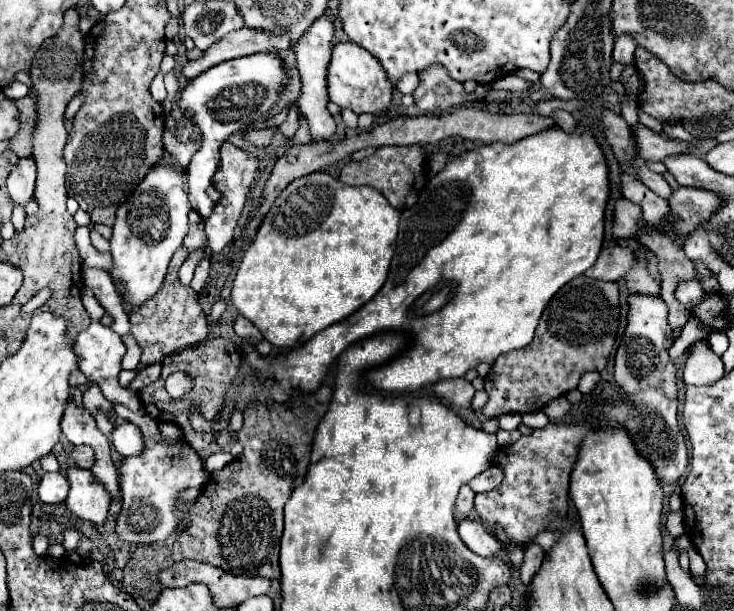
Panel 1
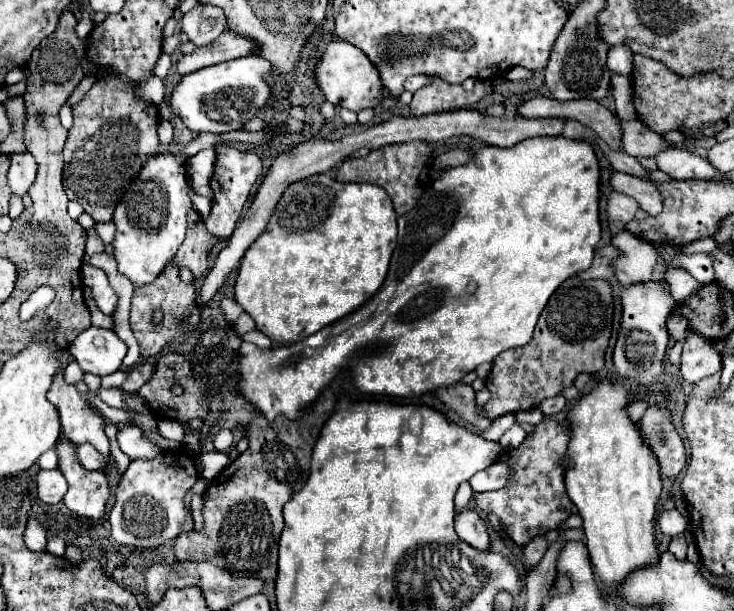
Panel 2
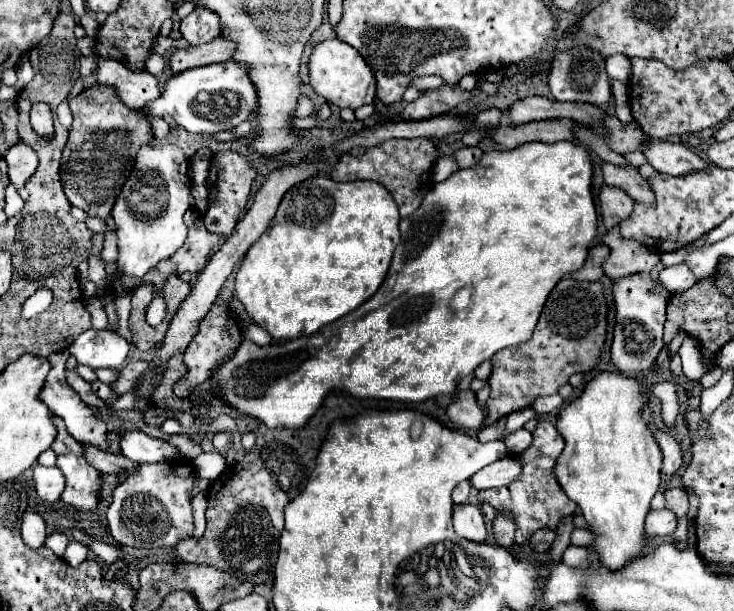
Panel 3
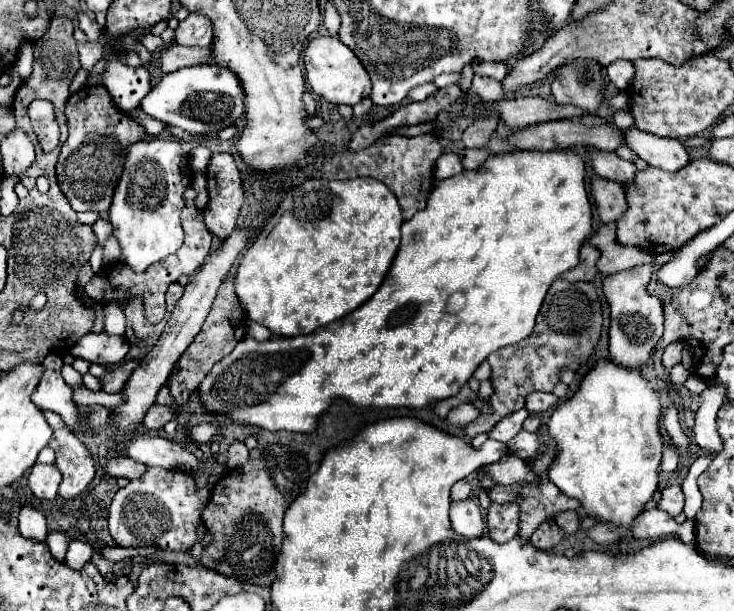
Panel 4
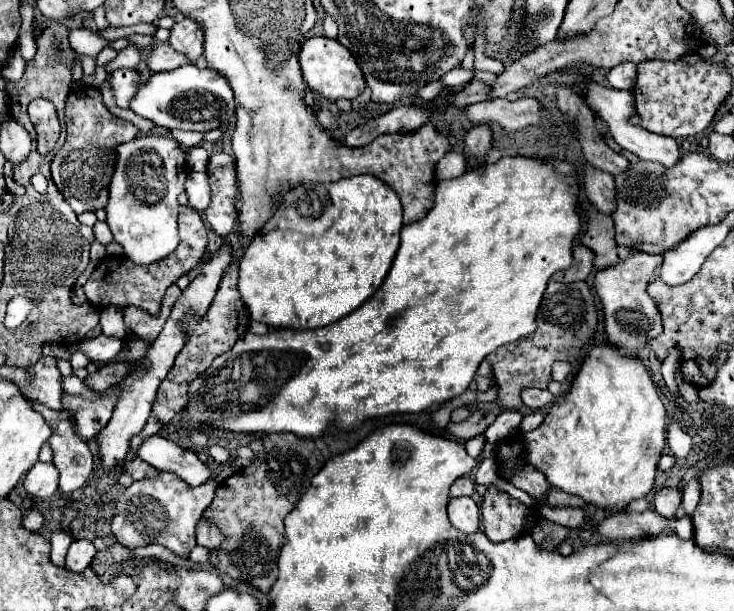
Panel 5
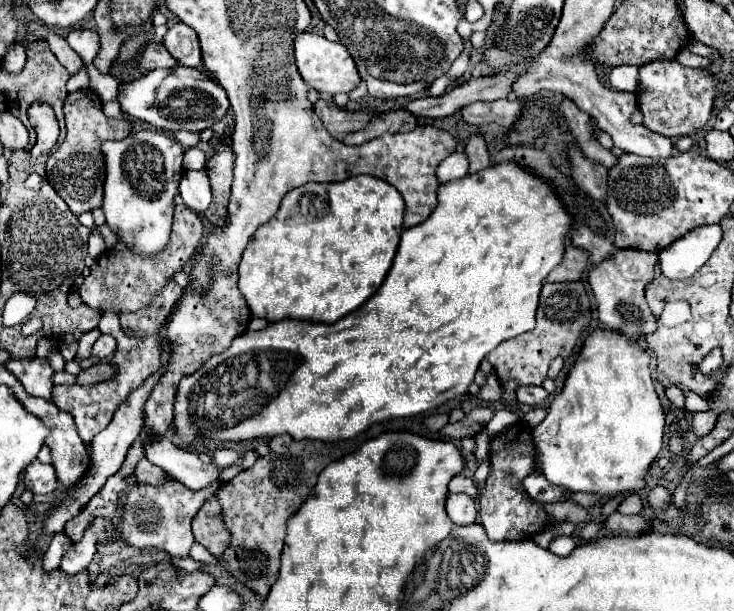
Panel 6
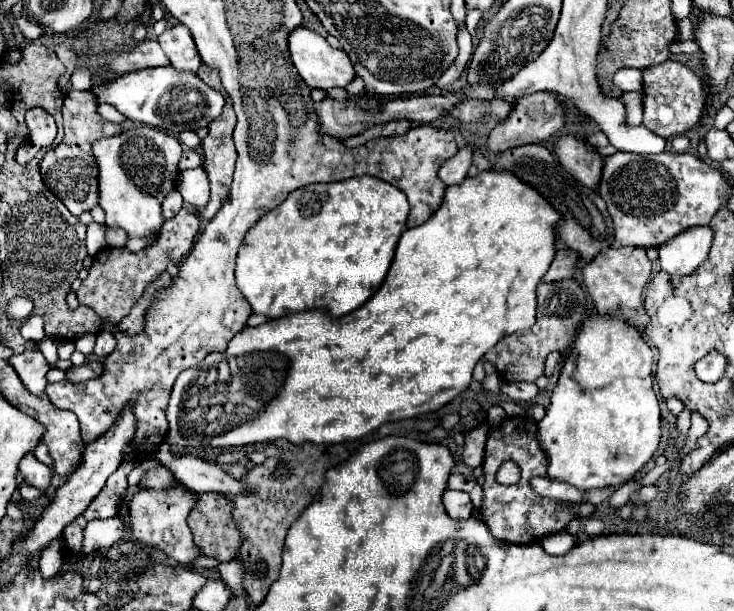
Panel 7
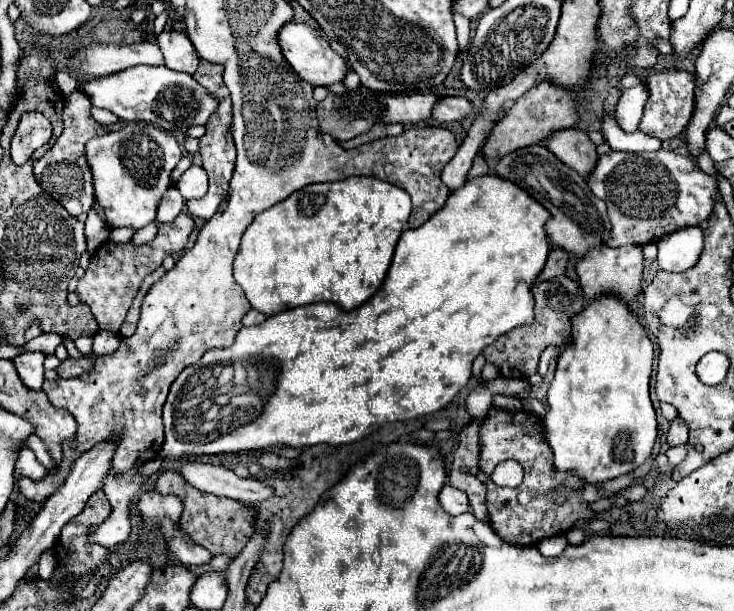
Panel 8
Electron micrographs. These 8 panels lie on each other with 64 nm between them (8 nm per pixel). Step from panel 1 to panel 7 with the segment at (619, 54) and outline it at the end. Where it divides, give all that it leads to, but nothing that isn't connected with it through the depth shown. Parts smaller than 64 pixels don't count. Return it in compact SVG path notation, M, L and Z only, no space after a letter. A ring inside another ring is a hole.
M622 68L614 74L614 84L622 90L640 90L642 88L642 70L638 68Z

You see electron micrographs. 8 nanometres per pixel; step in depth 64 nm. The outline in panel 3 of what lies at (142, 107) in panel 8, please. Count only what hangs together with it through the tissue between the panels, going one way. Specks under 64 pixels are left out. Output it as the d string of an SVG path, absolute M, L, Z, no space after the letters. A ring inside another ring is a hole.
M220 62L200 68L190 68L166 80L160 96L146 102L144 112L164 118L166 114L188 132L222 132L232 130L256 110L256 90L248 78L244 64Z

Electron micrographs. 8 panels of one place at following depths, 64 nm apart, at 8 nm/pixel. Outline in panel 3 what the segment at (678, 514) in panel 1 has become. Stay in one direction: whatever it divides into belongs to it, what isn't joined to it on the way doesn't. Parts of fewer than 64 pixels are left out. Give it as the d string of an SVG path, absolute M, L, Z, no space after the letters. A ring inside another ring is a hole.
M650 510L644 522L644 536L672 536L677 528L677 516L670 510Z

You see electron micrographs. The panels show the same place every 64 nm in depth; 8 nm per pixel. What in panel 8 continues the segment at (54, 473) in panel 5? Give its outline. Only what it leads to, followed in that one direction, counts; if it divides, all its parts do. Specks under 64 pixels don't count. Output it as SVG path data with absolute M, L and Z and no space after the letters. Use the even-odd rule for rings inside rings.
M22 446L16 458L16 472L20 476L32 478L32 480L42 480L46 476L46 468L36 460L34 452L28 446Z

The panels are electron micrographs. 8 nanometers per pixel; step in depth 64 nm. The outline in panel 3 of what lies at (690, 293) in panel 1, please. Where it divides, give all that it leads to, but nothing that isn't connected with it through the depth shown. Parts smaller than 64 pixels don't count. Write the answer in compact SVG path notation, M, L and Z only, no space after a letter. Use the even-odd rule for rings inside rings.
M676 264L676 266L666 266L666 268L662 268L658 280L666 286L668 292L678 294L678 292L688 290L688 288L696 282L696 276L694 276L694 272L688 268L688 264Z

